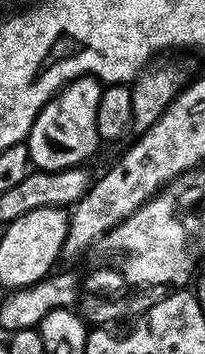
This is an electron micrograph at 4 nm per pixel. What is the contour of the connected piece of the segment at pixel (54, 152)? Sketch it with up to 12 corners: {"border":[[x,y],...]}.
{"border":[[95,76],[65,84],[28,131],[31,167],[83,165],[102,144]]}

